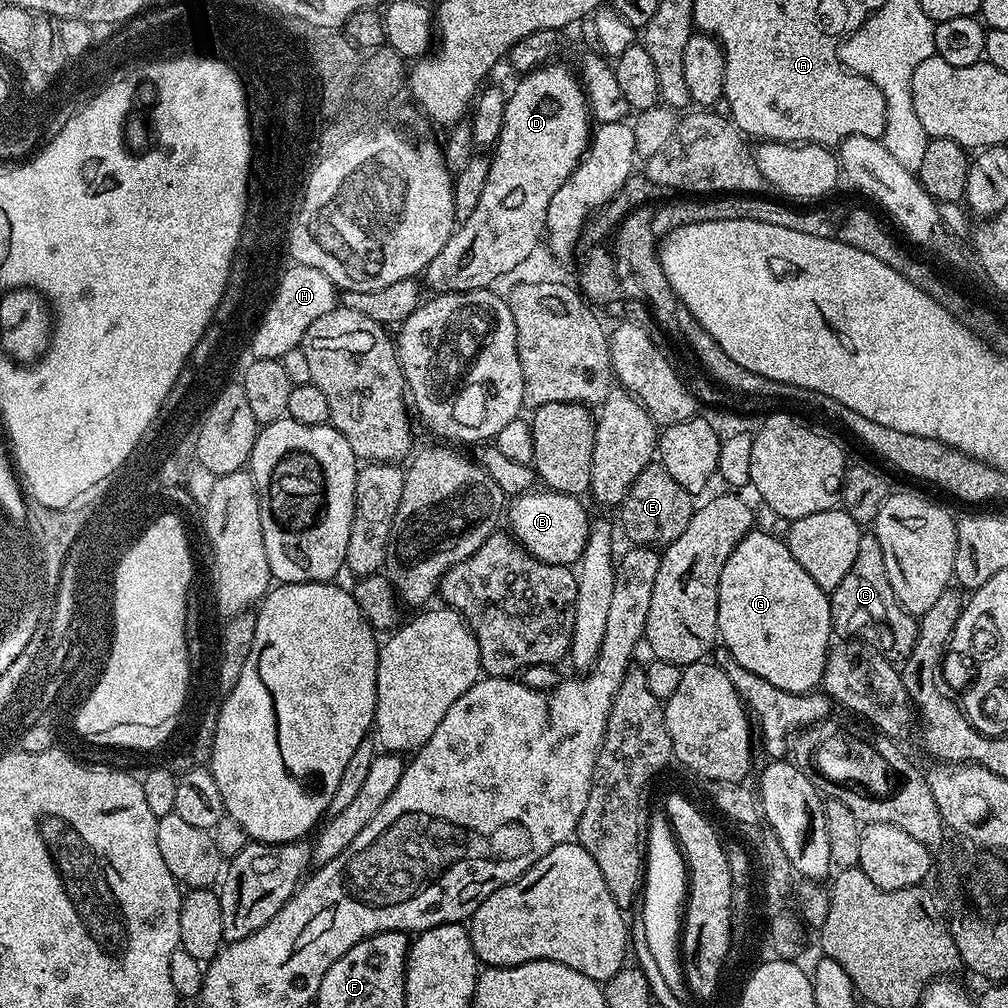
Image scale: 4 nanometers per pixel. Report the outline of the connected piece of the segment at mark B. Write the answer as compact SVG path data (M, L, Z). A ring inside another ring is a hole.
M551 490L524 492L507 505L506 524L508 520L516 543L536 560L572 566L579 561L588 538L590 517L584 509L584 502L581 497Z

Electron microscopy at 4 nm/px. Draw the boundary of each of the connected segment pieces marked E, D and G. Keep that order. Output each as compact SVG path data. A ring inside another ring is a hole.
M649 466L634 478L627 498L618 506L620 524L633 545L667 546L682 534L682 530L686 530L686 522L690 522L694 511L692 500L693 493L682 490L682 486L678 486L664 468Z
M543 63L523 73L507 93L502 130L489 159L489 174L478 206L470 218L458 224L450 242L427 266L426 277L433 293L488 288L499 276L526 263L539 244L541 247L550 198L580 165L594 131L579 75L564 64L554 63Z
M753 530L745 534L734 546L718 582L718 640L734 654L734 658L746 670L766 678L766 682L778 686L778 690L810 692L821 687L824 667L830 664L830 645L833 643L832 602L829 593L823 592L794 562L787 543L768 532Z

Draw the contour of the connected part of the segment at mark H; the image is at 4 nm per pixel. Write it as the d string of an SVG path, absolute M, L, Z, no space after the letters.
M300 263L292 266L288 273L286 272L279 277L274 288L272 297L275 307L272 307L272 311L268 313L263 327L260 328L260 333L250 340L253 352L251 355L255 359L279 360L282 354L286 354L286 350L301 347L306 330L310 330L310 326L314 322L318 322L318 318L322 318L322 314L337 307L338 289L324 280L322 276L314 271L304 271Z

